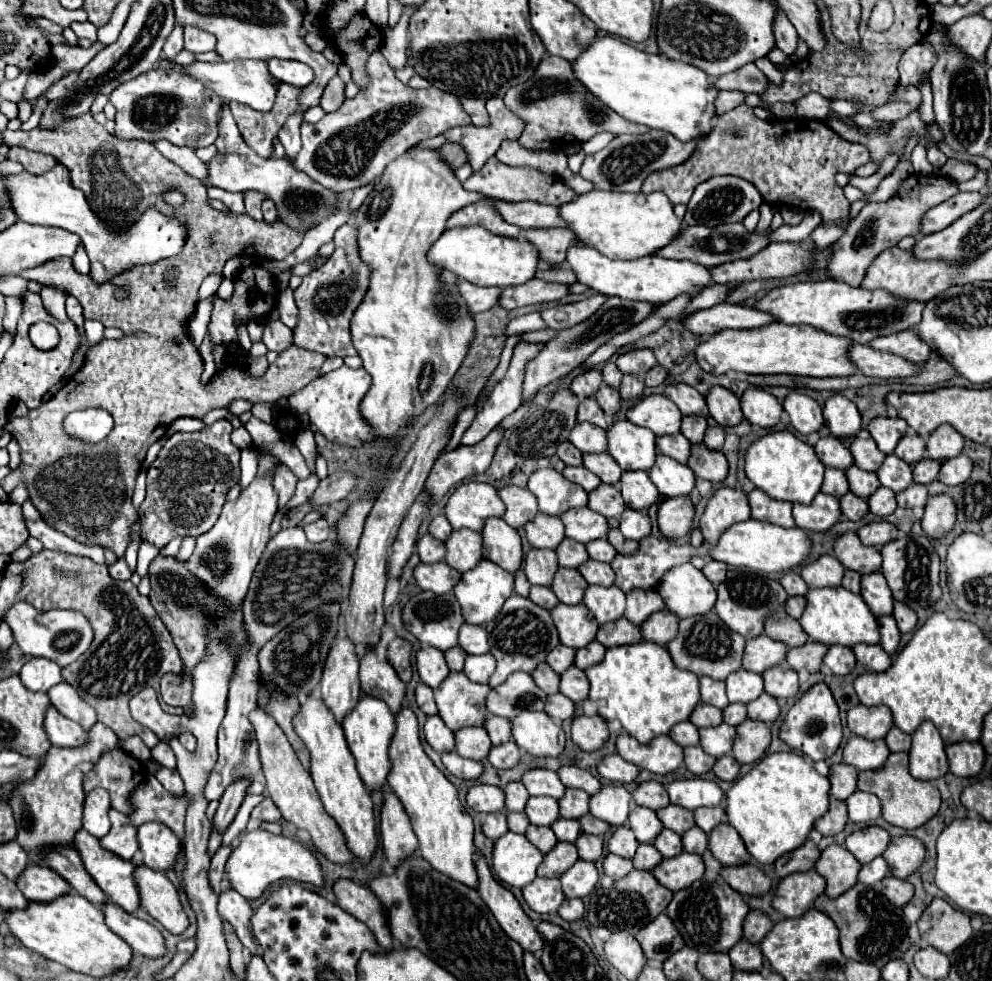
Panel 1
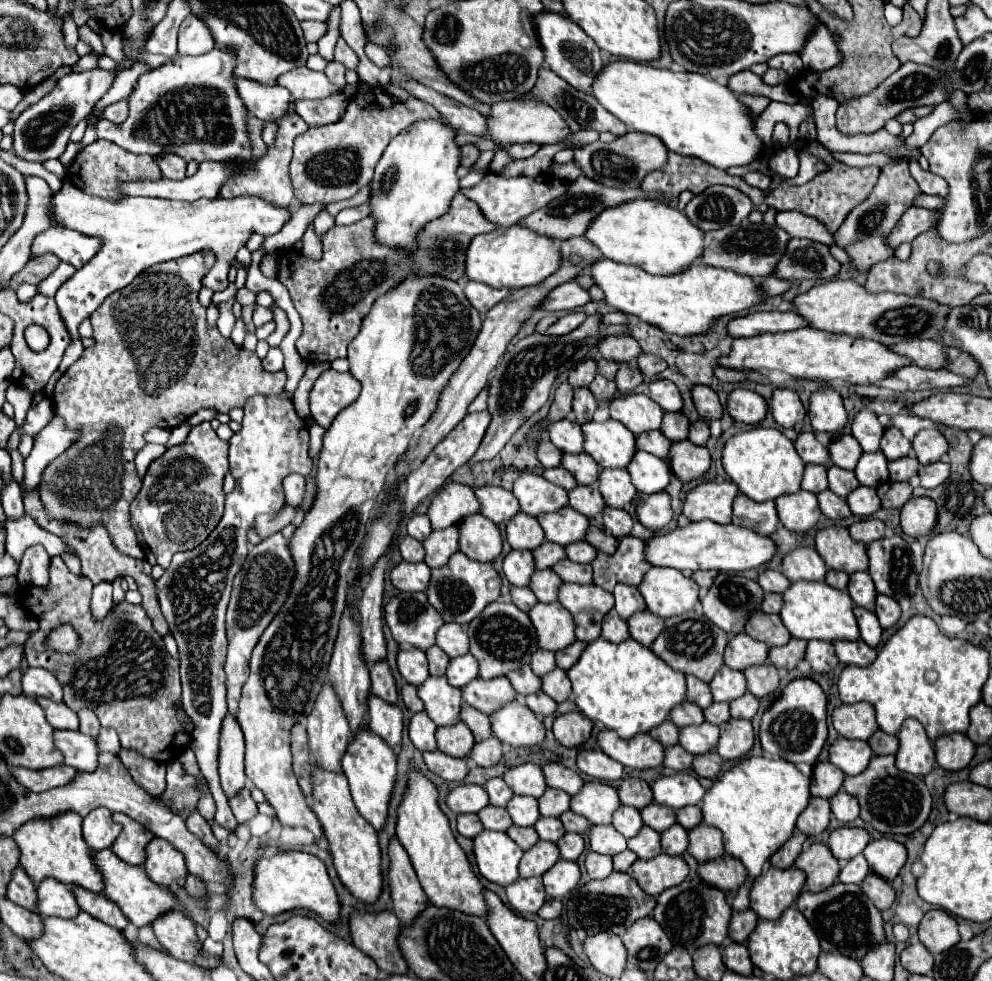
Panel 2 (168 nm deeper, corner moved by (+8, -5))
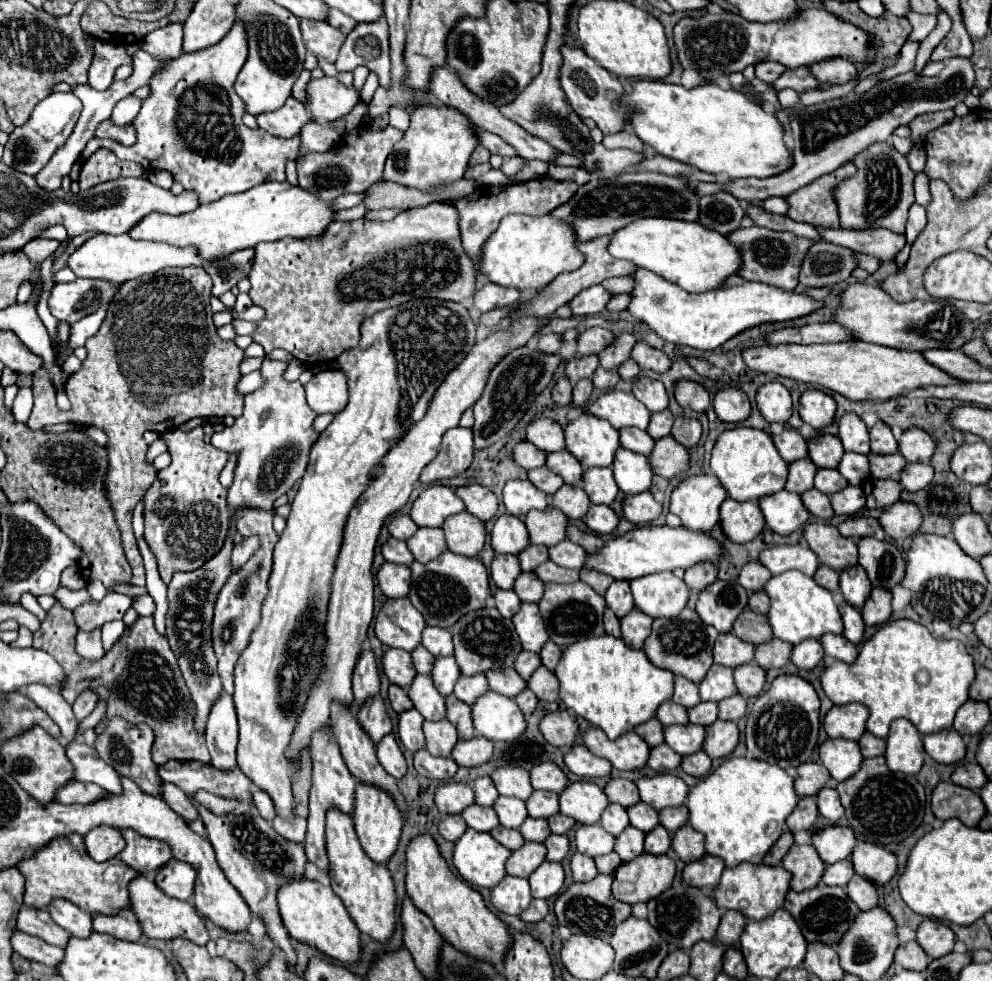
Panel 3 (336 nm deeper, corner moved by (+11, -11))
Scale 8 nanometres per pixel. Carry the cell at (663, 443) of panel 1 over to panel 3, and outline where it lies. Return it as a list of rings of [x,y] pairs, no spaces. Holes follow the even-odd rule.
[[[624,428],[620,432],[620,440],[622,440],[622,446],[632,450],[632,452],[638,452],[638,454],[652,454],[652,446],[656,444],[654,438],[650,438],[648,432],[644,430],[636,430],[636,428]]]

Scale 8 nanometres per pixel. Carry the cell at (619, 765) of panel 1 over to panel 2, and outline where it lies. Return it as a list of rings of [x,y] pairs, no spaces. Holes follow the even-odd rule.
[[[581,750],[577,756],[577,768],[601,782],[619,780],[623,776],[623,766],[601,750]]]

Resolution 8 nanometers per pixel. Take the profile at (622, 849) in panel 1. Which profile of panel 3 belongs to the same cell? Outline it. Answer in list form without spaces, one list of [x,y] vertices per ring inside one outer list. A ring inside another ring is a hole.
[[[600,824],[592,826],[580,826],[576,830],[576,848],[578,852],[596,858],[600,854],[610,854],[614,850],[616,838],[608,834]]]

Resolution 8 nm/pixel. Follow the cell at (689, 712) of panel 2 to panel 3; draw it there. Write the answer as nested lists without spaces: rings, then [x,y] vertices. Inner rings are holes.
[[[664,702],[658,710],[656,710],[656,718],[664,724],[688,724],[688,710],[676,702]]]

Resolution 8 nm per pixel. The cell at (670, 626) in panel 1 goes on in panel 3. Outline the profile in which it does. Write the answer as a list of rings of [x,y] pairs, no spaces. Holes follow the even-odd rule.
[[[634,608],[630,614],[626,614],[622,620],[622,640],[628,648],[636,648],[640,650],[648,638],[648,634],[652,632],[652,618],[646,616],[644,612],[640,612],[638,608]]]

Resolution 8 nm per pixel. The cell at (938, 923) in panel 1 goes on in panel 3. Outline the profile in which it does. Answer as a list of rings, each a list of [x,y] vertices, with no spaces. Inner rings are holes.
[[[924,920],[916,930],[916,942],[930,958],[940,958],[952,952],[954,932],[938,920]]]

